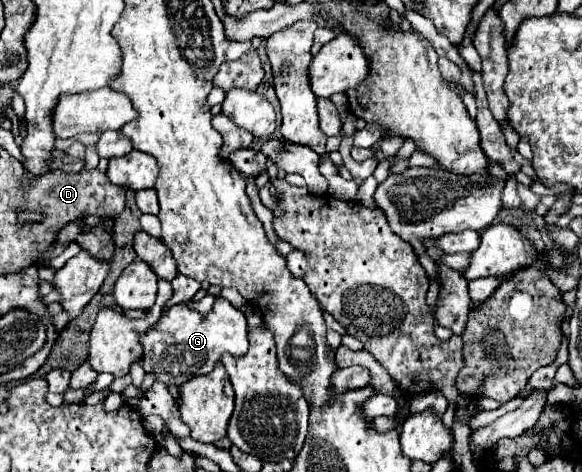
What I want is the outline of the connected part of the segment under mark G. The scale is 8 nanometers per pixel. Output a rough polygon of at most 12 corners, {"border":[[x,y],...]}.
{"border":[[173,304],[141,336],[143,368],[181,386],[245,355],[245,314]]}

